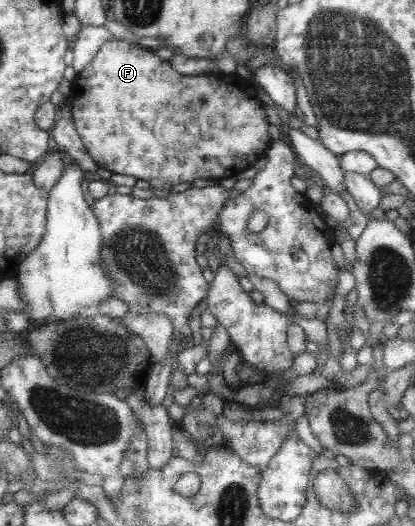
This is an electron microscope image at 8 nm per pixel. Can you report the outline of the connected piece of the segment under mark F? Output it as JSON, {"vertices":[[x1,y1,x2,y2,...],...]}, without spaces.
{"vertices":[[112,39,105,42,96,51,91,61,78,72,75,72,73,79,69,82,68,106,71,112,71,121,75,132,78,133,81,144,86,154,94,160,94,163,106,171,113,174,132,176,136,180,147,182,154,189,171,190,174,186,182,183,192,184,194,180,220,180,224,183,232,181,237,173,242,173,252,167,260,158,265,155,265,151,271,142,268,137,268,121,262,111,262,103,255,96,255,87,251,86,247,77,243,73,228,75,227,73,203,73,199,75,184,75,174,72,166,60,154,56,154,52,148,48,143,48,128,40]]}

